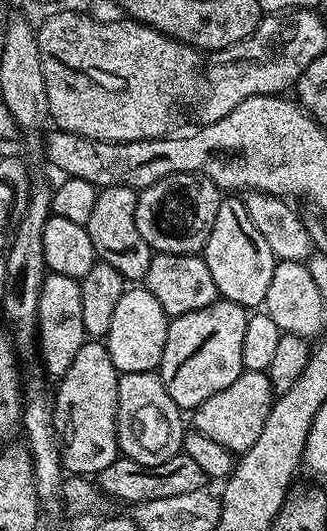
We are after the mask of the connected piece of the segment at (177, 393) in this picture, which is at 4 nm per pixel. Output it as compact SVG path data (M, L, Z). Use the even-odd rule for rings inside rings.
M220 299L209 307L170 318L165 351L157 372L165 383L165 391L169 391L169 399L173 399L179 409L193 411L203 405L209 395L225 391L233 379L243 374L241 342L248 316L248 310L242 305Z

